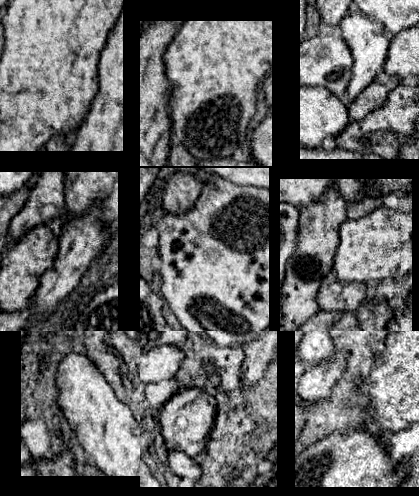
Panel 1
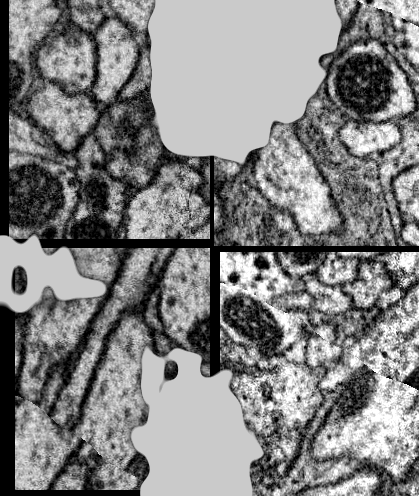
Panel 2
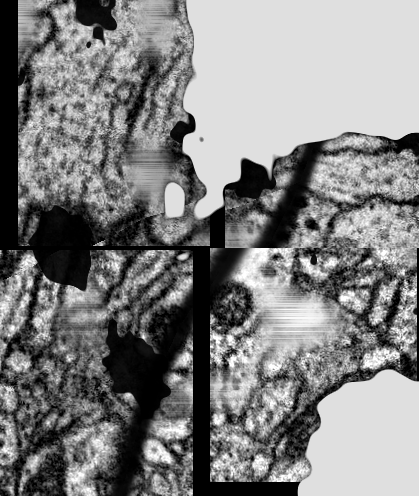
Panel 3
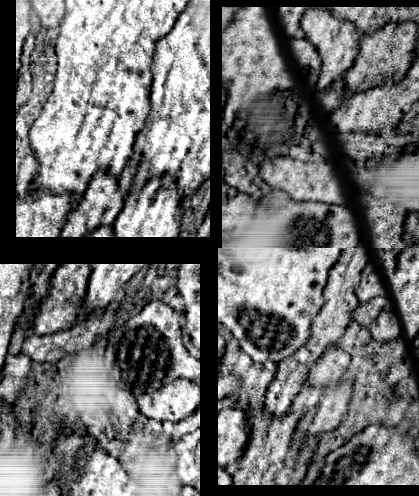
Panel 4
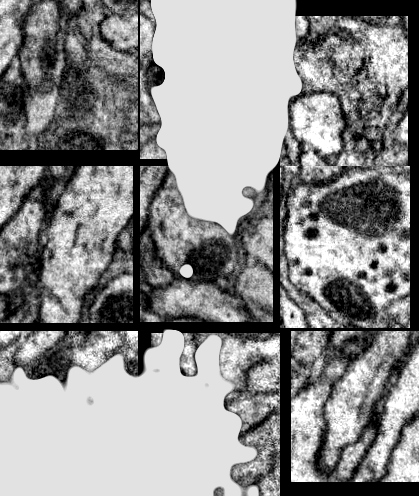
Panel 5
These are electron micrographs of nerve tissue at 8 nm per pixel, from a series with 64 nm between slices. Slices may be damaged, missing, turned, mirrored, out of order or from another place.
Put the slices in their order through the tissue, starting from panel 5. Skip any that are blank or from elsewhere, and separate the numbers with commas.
5, 2, 1, 4, 3

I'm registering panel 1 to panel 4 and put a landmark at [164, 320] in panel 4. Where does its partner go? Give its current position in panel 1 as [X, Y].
[150, 291]

